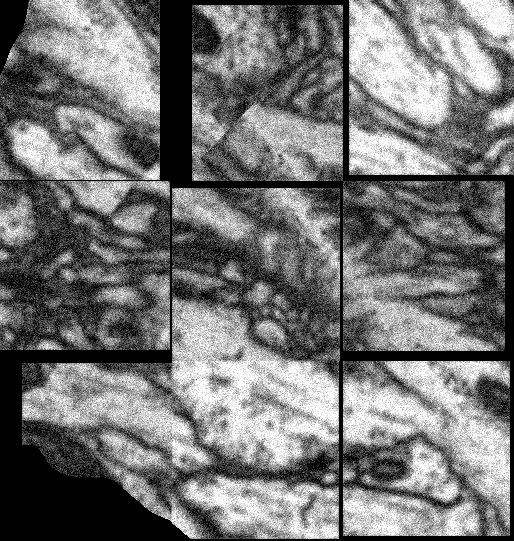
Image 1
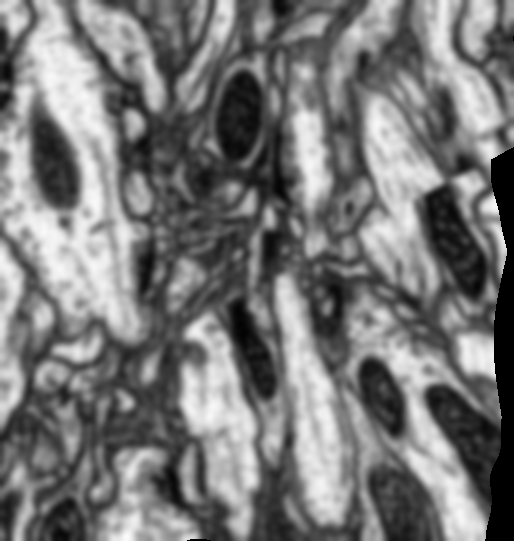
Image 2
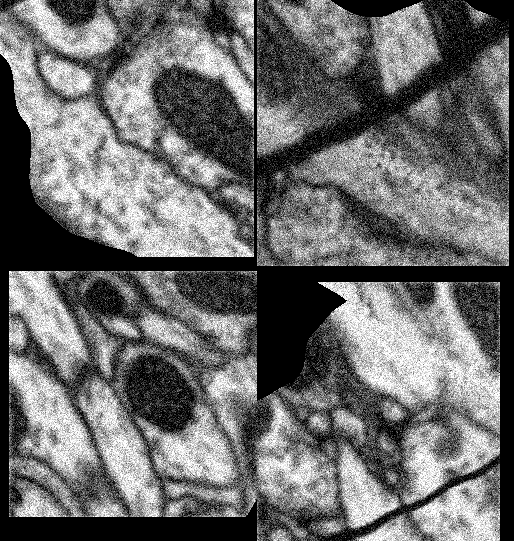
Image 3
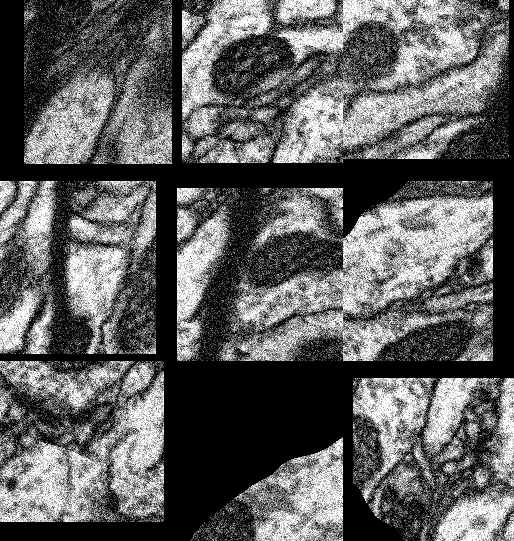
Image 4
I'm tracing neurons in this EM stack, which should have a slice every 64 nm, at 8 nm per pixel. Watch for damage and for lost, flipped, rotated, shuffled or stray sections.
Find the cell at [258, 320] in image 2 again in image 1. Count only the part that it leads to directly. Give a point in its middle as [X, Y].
[247, 154]

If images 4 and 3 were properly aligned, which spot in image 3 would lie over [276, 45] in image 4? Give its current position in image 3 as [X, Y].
[87, 13]

